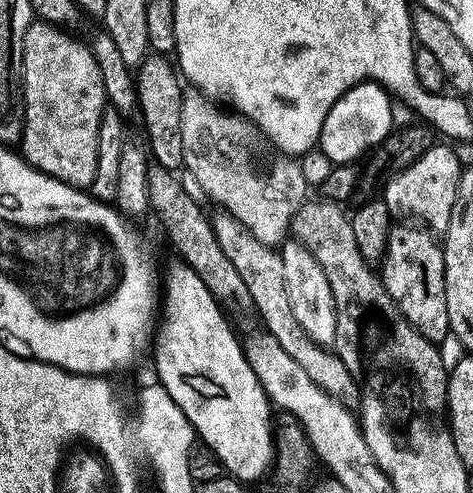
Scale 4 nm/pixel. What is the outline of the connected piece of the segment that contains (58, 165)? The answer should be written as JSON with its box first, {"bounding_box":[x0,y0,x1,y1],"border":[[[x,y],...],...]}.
{"bounding_box":[21,23,109,191],"border":[[[32,23],[22,34],[25,120],[21,156],[46,177],[87,191],[99,177],[99,132],[109,102],[97,58],[86,44],[67,33],[54,25]]]}

